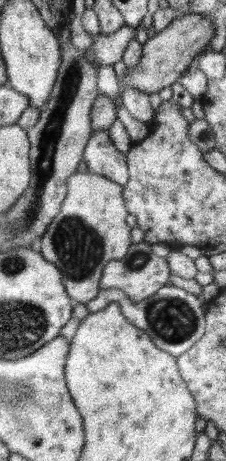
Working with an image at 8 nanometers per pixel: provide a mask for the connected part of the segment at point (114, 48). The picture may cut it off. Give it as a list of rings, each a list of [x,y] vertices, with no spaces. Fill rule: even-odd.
[[[124,24],[110,35],[93,36],[93,46],[86,49],[97,66],[114,65],[122,60],[124,49],[135,39],[136,29]]]

